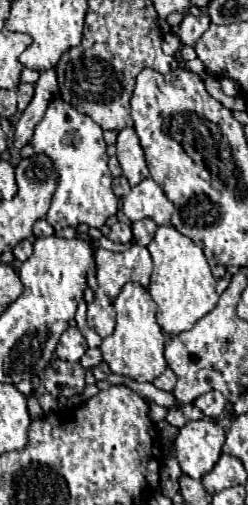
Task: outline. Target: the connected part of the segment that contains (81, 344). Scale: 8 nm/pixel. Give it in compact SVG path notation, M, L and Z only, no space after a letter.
M70 326L64 330L64 334L60 336L60 342L56 346L56 356L60 360L68 360L68 362L78 362L84 352L88 350L86 338L82 336L82 332L76 326Z

